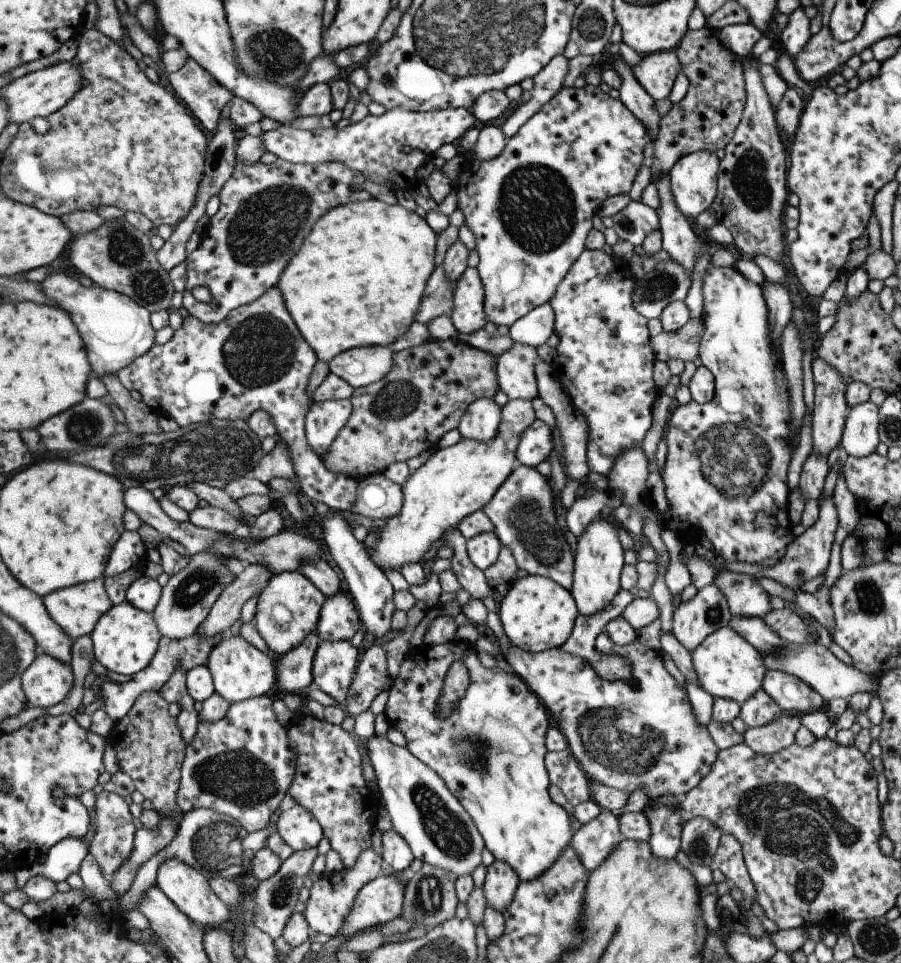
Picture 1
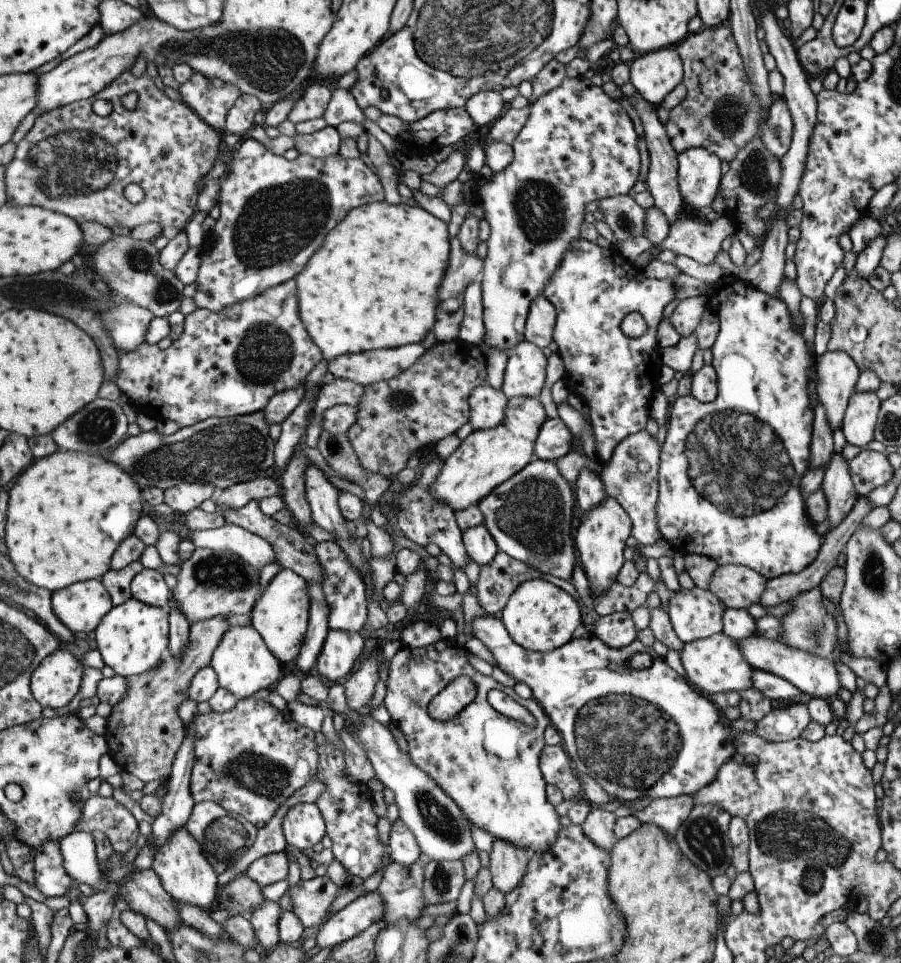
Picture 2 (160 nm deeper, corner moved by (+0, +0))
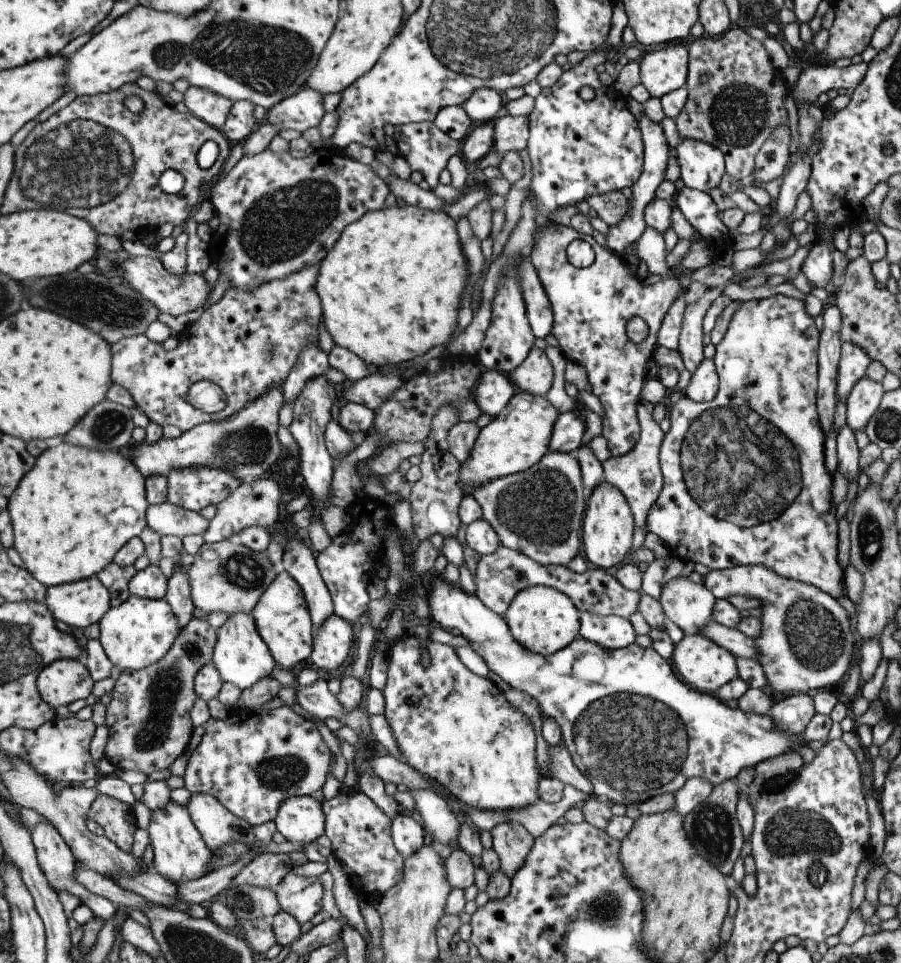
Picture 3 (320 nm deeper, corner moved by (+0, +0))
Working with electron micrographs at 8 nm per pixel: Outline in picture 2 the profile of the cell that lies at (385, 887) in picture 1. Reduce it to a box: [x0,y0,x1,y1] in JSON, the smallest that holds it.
[313,890,382,947]

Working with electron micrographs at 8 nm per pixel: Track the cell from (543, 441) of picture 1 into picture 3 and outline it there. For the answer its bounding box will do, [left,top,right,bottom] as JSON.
[548,412,586,454]

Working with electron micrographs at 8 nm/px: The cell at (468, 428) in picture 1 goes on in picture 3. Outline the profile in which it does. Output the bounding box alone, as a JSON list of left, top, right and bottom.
[473,370,515,418]

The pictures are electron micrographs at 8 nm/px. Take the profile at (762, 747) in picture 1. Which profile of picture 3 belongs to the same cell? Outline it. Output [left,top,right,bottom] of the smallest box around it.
[768,693,814,736]

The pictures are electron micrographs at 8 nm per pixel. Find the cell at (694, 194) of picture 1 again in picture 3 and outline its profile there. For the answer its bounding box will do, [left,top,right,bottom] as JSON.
[675,140,725,192]

